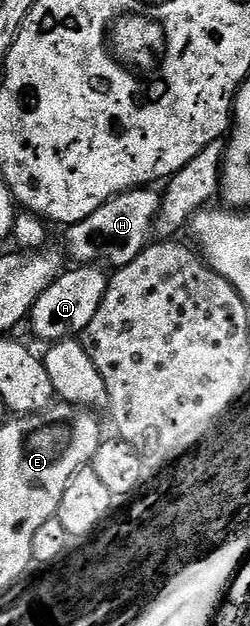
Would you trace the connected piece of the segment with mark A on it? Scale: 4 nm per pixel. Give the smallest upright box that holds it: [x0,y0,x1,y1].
[29,265,108,343]

